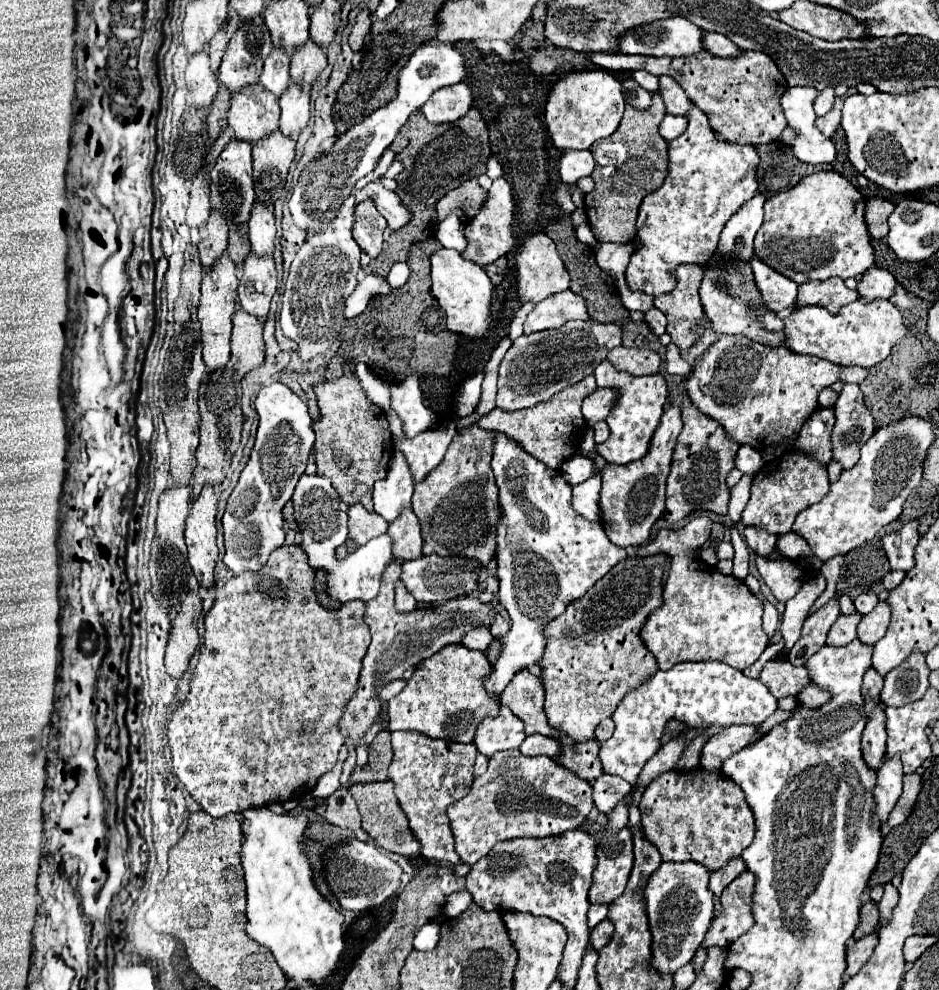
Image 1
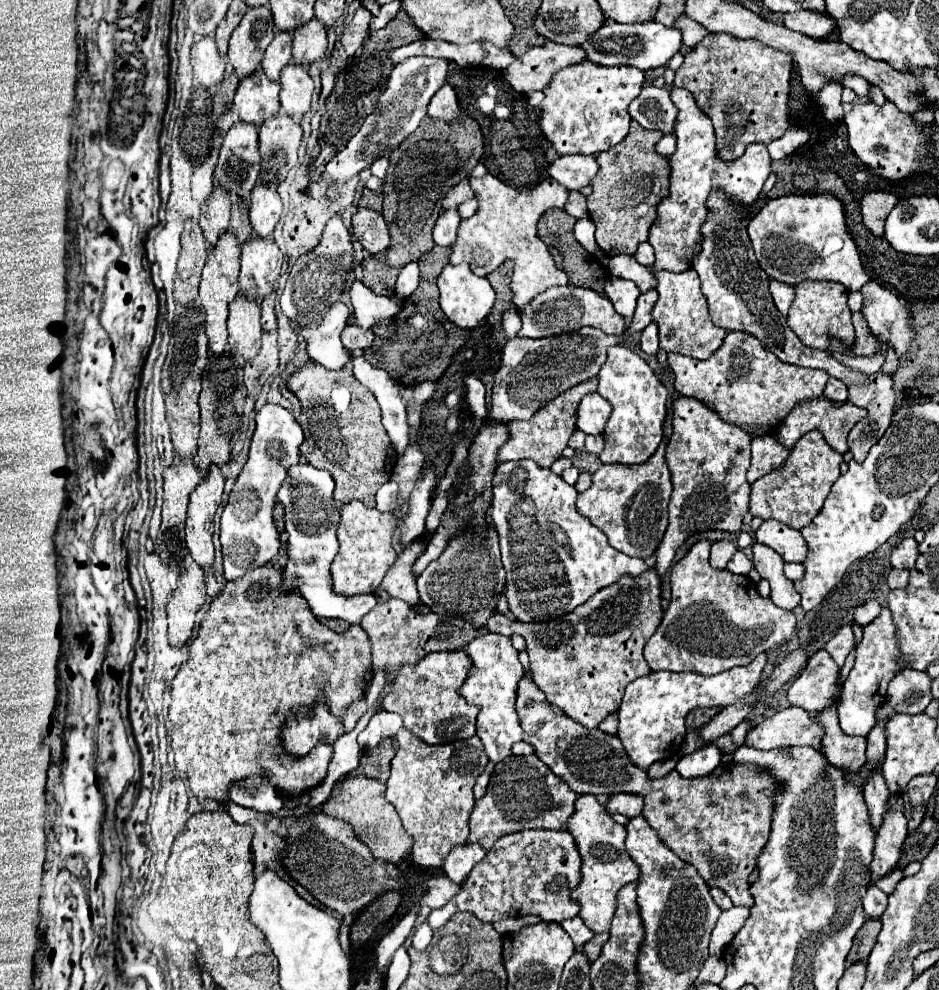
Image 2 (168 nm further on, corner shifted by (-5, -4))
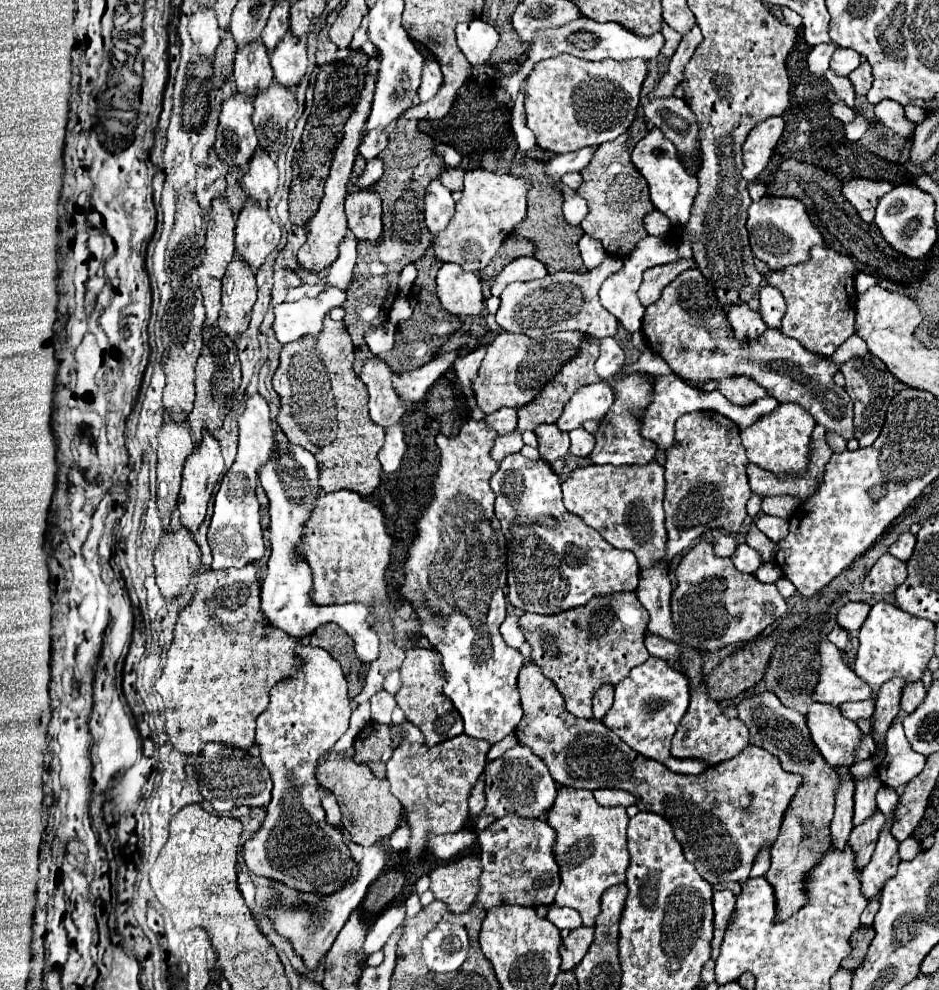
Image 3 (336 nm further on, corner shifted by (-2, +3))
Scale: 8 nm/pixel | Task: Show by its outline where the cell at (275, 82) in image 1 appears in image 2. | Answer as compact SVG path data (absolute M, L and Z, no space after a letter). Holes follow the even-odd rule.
M276 32L270 48L266 48L266 56L262 60L262 70L264 74L272 80L278 82L282 68L290 62L292 58L292 36L288 32Z

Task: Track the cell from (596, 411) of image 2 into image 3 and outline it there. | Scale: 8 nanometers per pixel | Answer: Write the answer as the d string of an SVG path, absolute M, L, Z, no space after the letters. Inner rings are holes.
M605 383L587 385L571 397L571 401L565 405L563 415L555 425L559 427L559 431L569 433L571 429L581 427L583 421L589 421L589 419L601 421L611 409L613 401L615 401L615 395L609 389L609 385Z

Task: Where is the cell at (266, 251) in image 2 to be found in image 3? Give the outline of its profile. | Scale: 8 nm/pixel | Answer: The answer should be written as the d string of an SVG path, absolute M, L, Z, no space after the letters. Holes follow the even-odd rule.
M247 199L237 217L235 251L253 269L259 269L265 257L279 245L281 229L273 223L267 209L253 199Z

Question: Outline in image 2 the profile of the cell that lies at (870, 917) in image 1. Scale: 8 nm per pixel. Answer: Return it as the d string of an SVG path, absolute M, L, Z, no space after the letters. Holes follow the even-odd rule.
M868 918L866 924L864 924L864 928L860 928L860 932L858 932L856 940L854 940L852 952L848 954L848 962L866 960L868 954L872 952L874 944L876 944L878 932L880 932L880 920L876 920L876 918Z

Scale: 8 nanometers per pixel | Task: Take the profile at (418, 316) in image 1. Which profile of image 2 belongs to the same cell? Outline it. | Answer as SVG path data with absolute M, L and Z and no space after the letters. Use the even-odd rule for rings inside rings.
M434 246L426 256L422 256L418 260L420 274L422 274L420 286L416 288L414 294L410 294L404 300L402 310L392 318L392 322L396 324L396 336L390 340L378 338L378 342L374 346L364 350L364 358L378 368L386 368L398 384L416 386L422 382L436 382L446 372L446 368L450 366L450 358L464 344L464 340L468 336L468 330L454 326L444 316L444 312L438 304L436 278L442 272L442 268L450 262L450 254L452 254L452 248ZM380 356L382 356L382 364L378 364L378 360L376 360Z

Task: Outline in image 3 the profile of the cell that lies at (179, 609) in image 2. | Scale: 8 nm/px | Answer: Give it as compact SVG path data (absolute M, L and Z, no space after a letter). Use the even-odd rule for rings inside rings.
M181 527L179 531L169 531L161 537L159 547L155 549L153 565L163 597L173 599L197 573L197 565L201 565L201 549L193 535Z

